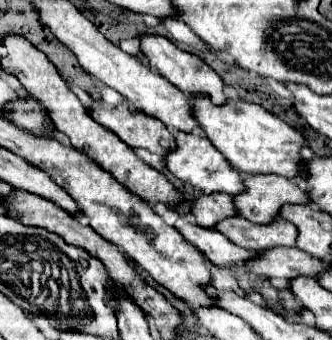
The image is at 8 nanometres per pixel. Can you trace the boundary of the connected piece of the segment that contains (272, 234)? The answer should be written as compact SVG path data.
M235 215L233 219L225 219L217 223L215 229L221 231L229 241L251 251L261 251L261 249L279 247L279 245L293 247L297 237L297 227L281 217L277 217L273 223L257 225Z

